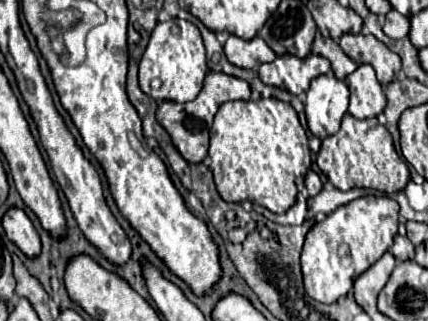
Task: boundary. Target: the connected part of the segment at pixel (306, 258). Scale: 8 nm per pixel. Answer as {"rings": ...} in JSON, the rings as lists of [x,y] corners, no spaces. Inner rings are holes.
{"rings":[[[366,195],[338,207],[324,221],[316,223],[306,235],[302,249],[302,275],[306,293],[320,303],[336,303],[352,289],[356,277],[388,251],[396,231],[398,203],[386,195]]]}

